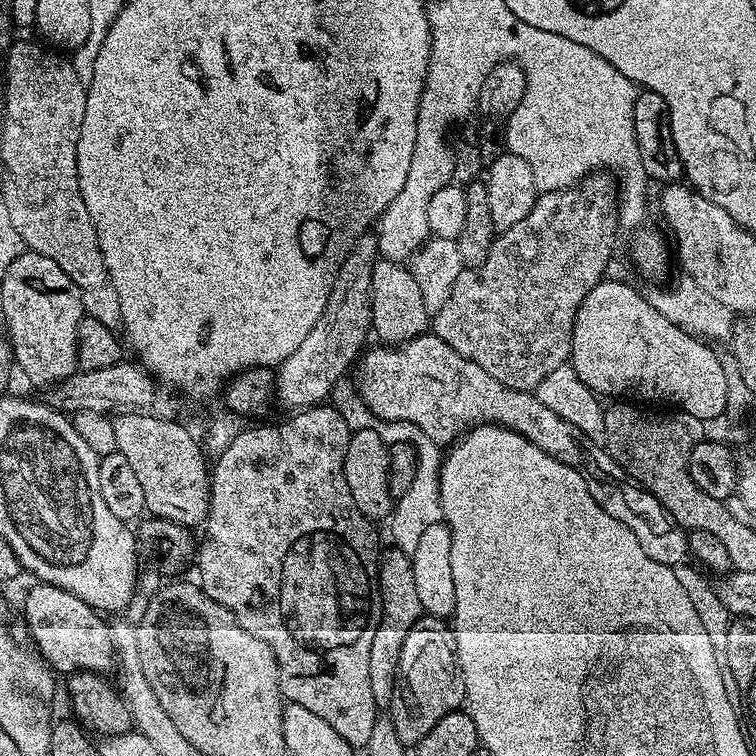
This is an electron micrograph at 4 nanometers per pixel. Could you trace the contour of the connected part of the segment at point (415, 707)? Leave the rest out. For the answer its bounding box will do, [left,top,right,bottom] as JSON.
[390,627,458,746]

